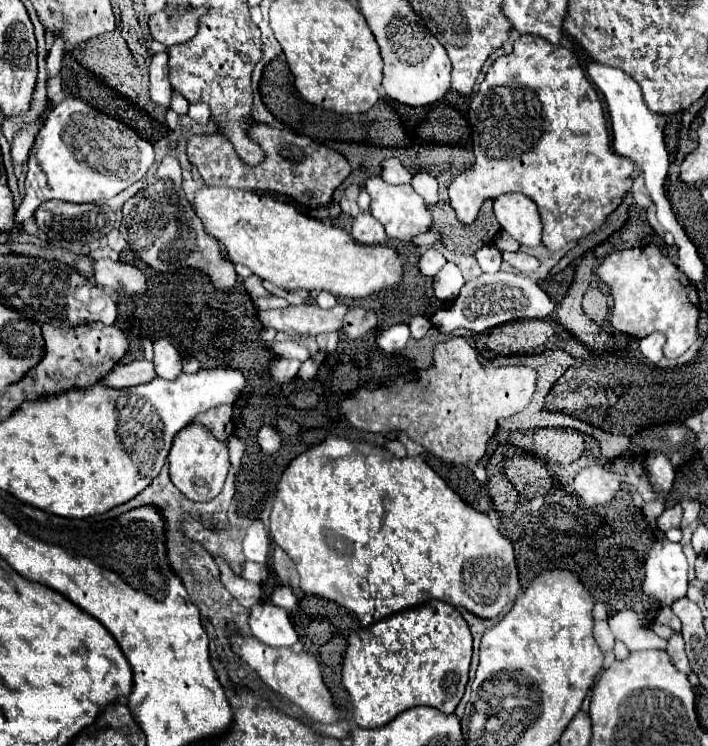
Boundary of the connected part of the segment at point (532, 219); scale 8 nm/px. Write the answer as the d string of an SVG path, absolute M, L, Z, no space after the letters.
M503 194L493 200L495 216L505 232L523 246L541 244L541 218L535 202L523 194Z

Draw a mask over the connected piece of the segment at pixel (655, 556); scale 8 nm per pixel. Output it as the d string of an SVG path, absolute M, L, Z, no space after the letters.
M661 530L657 532L657 540L653 542L649 550L649 558L645 560L645 592L649 596L655 596L663 606L673 604L675 600L683 598L687 594L687 560L681 550L681 544L669 542L667 536Z

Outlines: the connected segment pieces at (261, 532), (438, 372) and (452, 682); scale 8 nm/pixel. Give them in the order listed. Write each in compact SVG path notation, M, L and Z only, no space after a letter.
M261 522L249 526L243 538L243 554L247 560L265 564L269 558L269 532Z
M453 338L435 346L431 368L399 376L377 390L361 388L361 404L359 390L355 390L341 402L341 412L359 430L383 434L401 430L443 462L467 464L483 458L499 420L521 412L529 404L535 384L533 368L485 368L465 338Z
M439 600L361 628L349 638L341 672L353 706L353 722L361 728L381 728L413 706L431 706L453 714L467 684L471 646L469 626L459 610Z

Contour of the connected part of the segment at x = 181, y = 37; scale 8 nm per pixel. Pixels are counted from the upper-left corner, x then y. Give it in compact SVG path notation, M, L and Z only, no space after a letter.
M183 6L183 10L177 12L175 16L157 12L149 18L151 36L163 42L167 48L175 44L183 44L195 36L199 18L201 18L201 8L193 8L193 6Z

